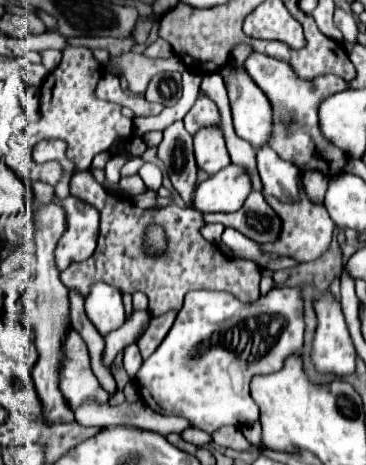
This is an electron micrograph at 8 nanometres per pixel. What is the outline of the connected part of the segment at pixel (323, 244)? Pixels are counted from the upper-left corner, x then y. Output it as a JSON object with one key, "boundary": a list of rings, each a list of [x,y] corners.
{"boundary":[[[304,192],[298,204],[282,204],[272,198],[266,200],[278,212],[278,216],[282,216],[282,240],[278,240],[278,244],[262,244],[262,248],[270,248],[270,252],[278,252],[280,256],[294,258],[296,262],[314,262],[328,250],[334,234],[334,222],[330,220],[324,206],[312,204]]]}

